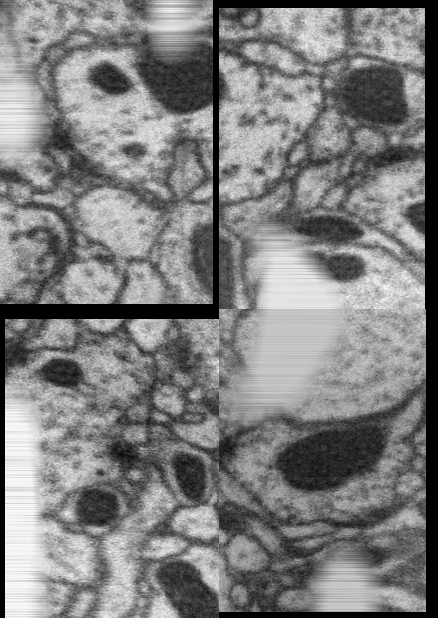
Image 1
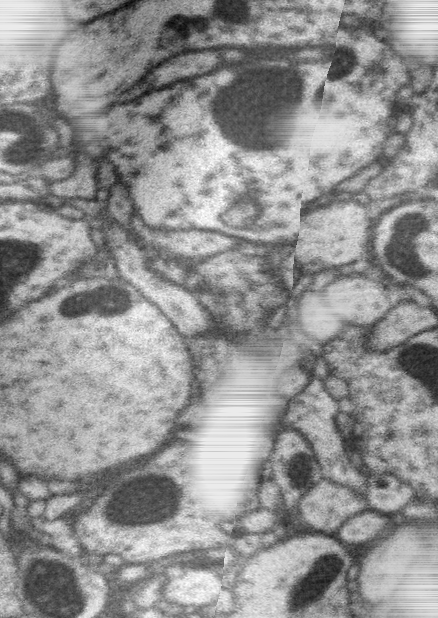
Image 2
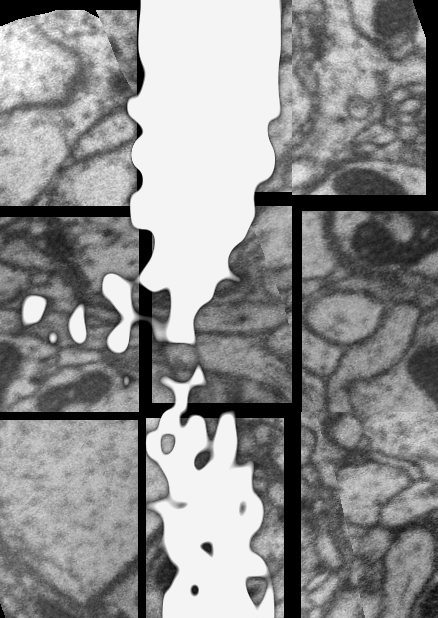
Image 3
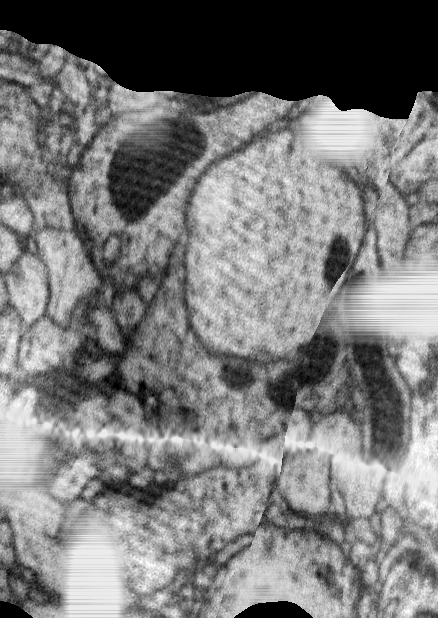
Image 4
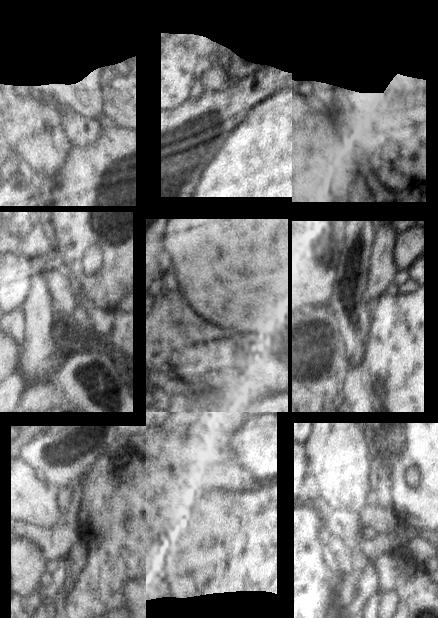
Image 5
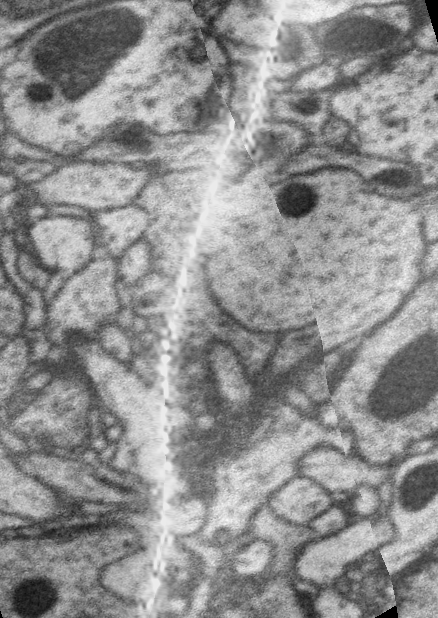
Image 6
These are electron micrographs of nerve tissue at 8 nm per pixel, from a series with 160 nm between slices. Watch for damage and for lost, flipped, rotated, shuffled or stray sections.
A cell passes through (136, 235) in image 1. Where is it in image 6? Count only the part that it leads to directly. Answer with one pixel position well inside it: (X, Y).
(97, 187)

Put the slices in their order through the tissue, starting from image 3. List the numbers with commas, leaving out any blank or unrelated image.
3, 2, 1, 5, 4, 6

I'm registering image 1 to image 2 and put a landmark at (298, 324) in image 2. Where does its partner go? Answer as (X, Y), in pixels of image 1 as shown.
(169, 346)

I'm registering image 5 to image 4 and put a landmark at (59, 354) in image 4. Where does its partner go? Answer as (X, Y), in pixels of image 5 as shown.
(39, 342)

